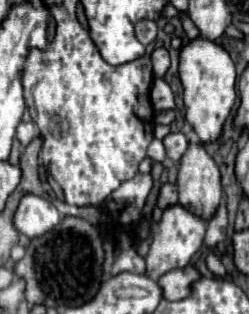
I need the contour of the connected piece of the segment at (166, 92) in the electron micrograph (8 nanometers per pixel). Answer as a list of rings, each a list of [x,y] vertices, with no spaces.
[[[154,78],[154,84],[152,84],[152,92],[150,92],[150,100],[152,100],[152,106],[154,110],[168,110],[168,108],[174,108],[174,96],[172,96],[172,90],[170,86],[162,80],[162,78]]]

